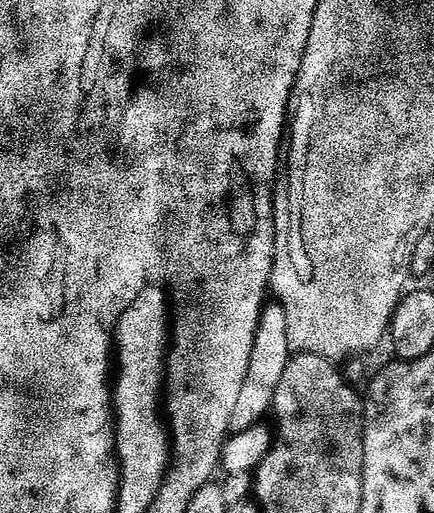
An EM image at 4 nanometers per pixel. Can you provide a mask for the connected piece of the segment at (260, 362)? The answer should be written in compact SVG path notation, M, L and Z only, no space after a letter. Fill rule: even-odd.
M272 303L272 310L265 311L261 315L246 380L235 391L234 405L230 408L228 418L226 416L226 426L228 422L228 432L231 435L259 425L264 420L263 417L266 418L271 413L274 396L277 395L278 385L282 382L282 376L285 375L291 357L292 349L289 344L289 324L286 312L278 303Z

